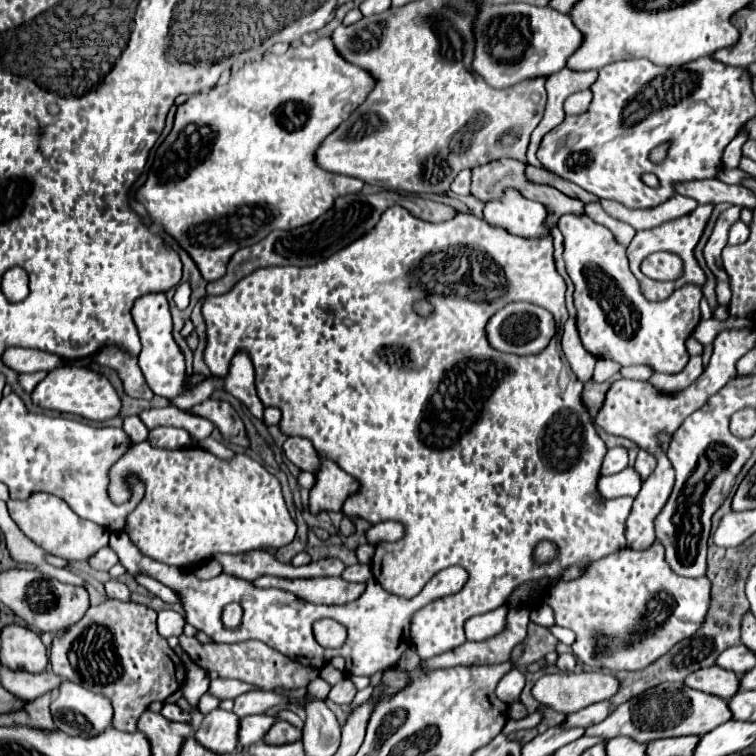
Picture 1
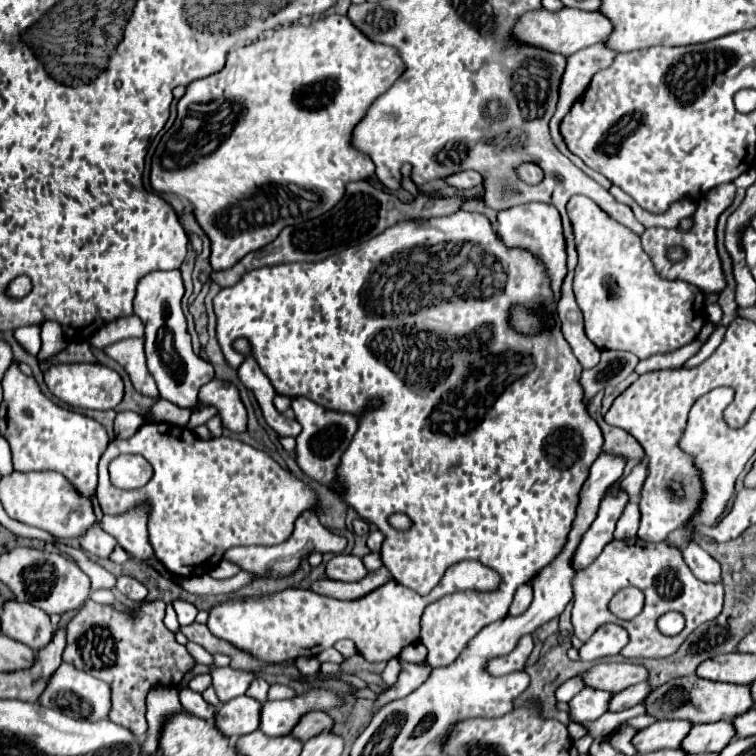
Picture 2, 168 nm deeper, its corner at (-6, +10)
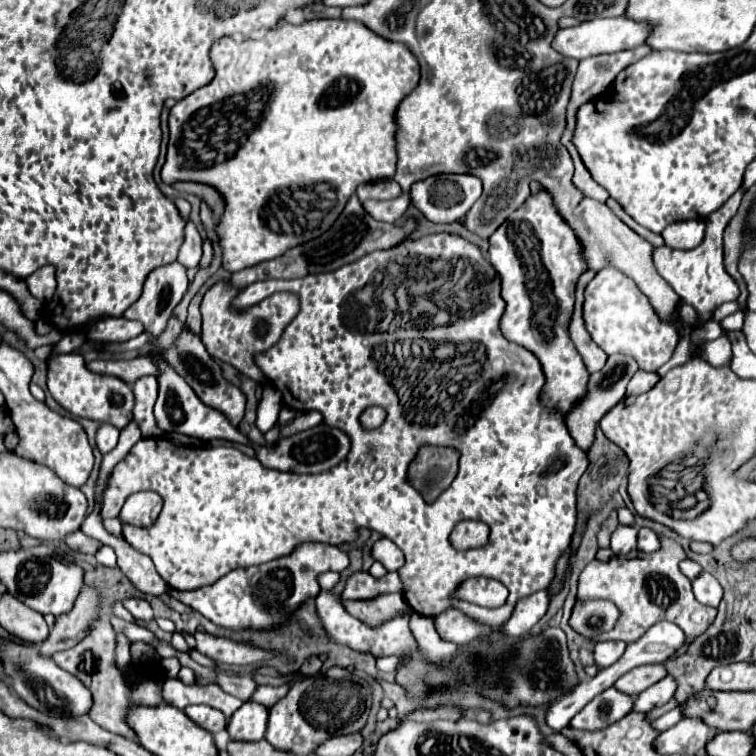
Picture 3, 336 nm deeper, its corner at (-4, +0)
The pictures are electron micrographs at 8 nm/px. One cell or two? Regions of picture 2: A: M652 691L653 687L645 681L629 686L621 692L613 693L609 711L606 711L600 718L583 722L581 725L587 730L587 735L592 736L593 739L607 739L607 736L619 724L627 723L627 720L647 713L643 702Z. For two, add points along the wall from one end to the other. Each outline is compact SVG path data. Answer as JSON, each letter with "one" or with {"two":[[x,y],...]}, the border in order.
{"A":{"two":[[642,704],[638,703],[617,711],[608,711]]}}

